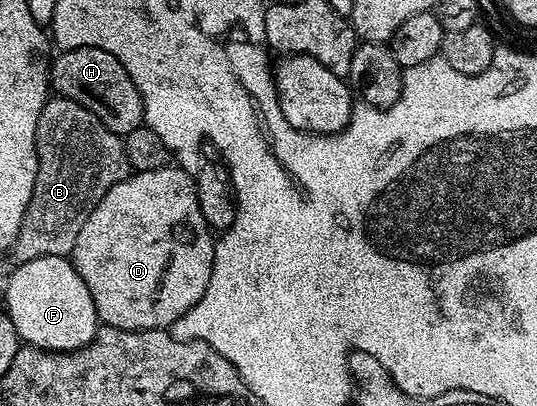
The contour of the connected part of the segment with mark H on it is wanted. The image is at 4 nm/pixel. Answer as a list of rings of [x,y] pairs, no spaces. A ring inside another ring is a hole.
[[[71,47],[62,50],[60,54],[61,56],[58,59],[56,56],[51,63],[51,87],[56,94],[83,105],[83,109],[91,109],[91,113],[95,113],[95,117],[99,117],[99,121],[103,121],[103,125],[107,125],[107,129],[111,129],[111,133],[116,135],[122,137],[130,135],[136,127],[144,124],[145,105],[143,97],[139,93],[135,81],[131,81],[127,69],[123,69],[121,62],[111,53],[107,53],[107,49]]]

